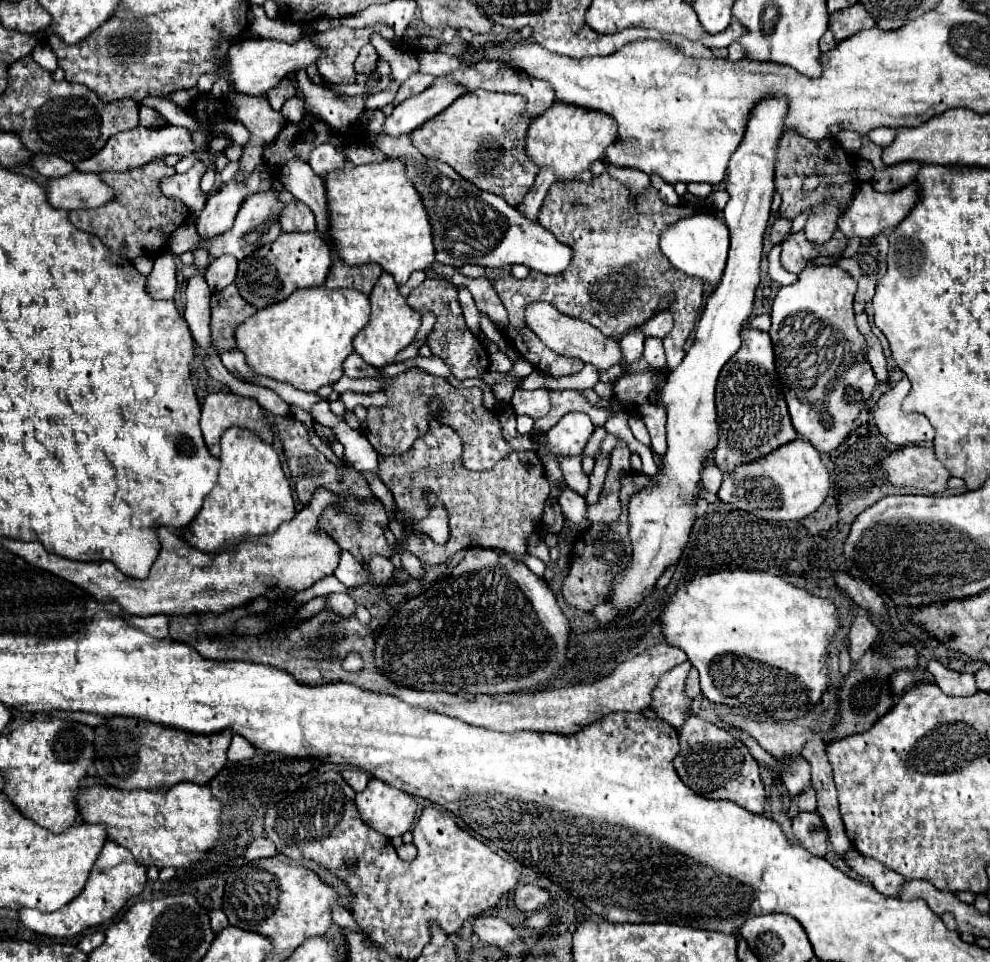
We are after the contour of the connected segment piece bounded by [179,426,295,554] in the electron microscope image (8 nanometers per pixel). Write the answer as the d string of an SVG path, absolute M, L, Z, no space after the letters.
M229 428L221 436L221 468L215 490L205 498L199 514L179 530L181 538L201 552L221 552L239 546L247 536L273 534L281 522L295 516L291 486L277 452L259 442L247 428Z

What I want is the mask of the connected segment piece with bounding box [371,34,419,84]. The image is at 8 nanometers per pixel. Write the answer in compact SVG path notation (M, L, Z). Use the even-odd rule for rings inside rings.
M373 34L371 36L371 44L377 48L379 56L383 60L387 60L391 64L391 78L397 82L397 84L403 84L413 72L419 70L419 62L413 54L405 54L405 52L399 52L395 46L391 46L387 40L383 40L381 36Z

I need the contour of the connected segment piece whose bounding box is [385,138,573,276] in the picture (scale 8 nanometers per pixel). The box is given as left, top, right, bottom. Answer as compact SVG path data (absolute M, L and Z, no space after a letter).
M385 138L385 154L407 162L407 176L413 180L429 210L437 262L455 268L461 268L463 264L479 264L487 268L525 264L527 268L547 276L557 276L571 266L571 246L557 242L557 238L537 222L525 220L523 214L503 202L501 196L479 190L443 162L423 158L411 138Z

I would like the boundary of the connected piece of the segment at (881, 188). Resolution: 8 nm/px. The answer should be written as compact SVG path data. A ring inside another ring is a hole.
M903 162L897 166L887 166L883 172L875 174L873 188L883 194L897 192L915 180L919 168L921 168L919 162Z

